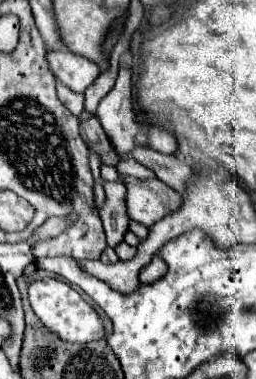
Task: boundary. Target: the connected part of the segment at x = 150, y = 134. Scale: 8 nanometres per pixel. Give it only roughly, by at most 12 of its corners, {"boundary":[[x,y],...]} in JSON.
{"boundary":[[119,65],[117,85],[97,117],[121,159],[135,145],[175,155],[167,129],[139,123],[131,69]]}

